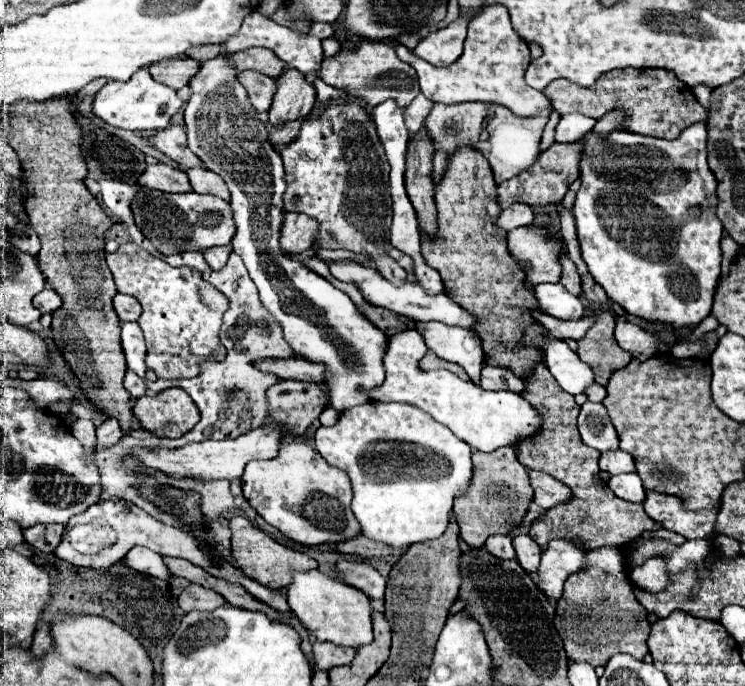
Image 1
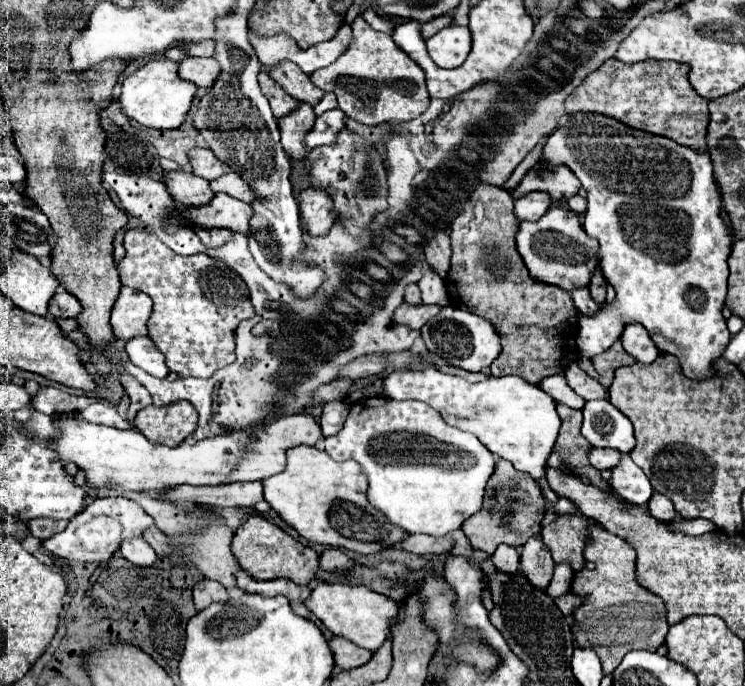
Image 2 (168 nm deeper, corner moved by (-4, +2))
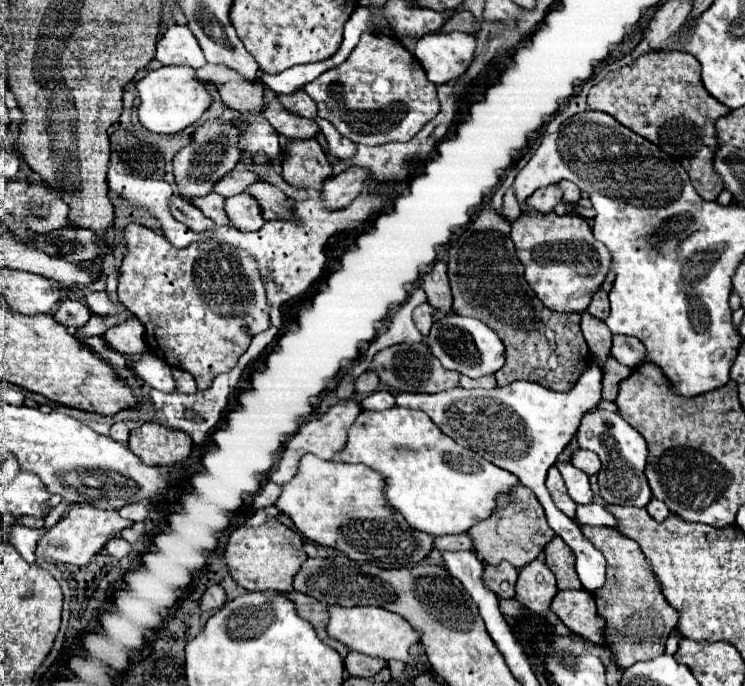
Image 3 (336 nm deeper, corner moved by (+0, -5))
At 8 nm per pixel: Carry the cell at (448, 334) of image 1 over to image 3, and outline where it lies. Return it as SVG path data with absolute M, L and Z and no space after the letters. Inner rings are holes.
M451 314L451 316L437 320L431 328L431 334L427 336L427 344L433 352L433 356L441 360L443 368L457 370L469 378L495 374L505 364L505 348L503 348L499 336L477 318Z

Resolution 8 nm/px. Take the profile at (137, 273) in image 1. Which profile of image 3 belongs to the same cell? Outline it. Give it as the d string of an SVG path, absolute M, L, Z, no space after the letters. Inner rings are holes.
M141 224L127 226L125 242L127 254L117 280L119 300L143 322L149 350L169 366L189 372L195 378L197 388L207 390L215 376L229 372L237 364L253 336L271 326L269 300L255 258L239 248L231 248L231 244L215 240L215 236L199 240L187 248L175 248L161 234Z

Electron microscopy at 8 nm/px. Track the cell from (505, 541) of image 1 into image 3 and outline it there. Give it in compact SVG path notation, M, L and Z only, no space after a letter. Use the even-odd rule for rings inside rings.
M501 562L499 566L485 564L483 584L495 596L513 598L515 596L515 582L517 582L517 570L511 568L511 564L507 564L507 562Z

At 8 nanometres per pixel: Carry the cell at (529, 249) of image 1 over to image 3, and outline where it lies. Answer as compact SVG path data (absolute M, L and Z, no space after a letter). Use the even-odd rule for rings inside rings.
M523 212L513 224L511 224L511 240L515 244L515 252L519 262L525 266L525 280L535 290L539 300L555 310L555 312L585 312L591 296L601 288L605 282L605 276L609 272L611 254L607 252L607 246L599 244L591 232L589 222L579 214L555 214L555 212Z

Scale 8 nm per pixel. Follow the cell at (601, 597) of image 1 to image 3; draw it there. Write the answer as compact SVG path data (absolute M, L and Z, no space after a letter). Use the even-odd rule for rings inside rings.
M583 526L583 534L593 542L597 550L607 556L607 584L593 592L599 614L607 620L607 642L611 644L611 652L621 668L629 668L639 660L651 660L665 652L665 642L669 634L675 630L679 614L671 604L667 604L655 574L647 558L641 552L641 546L621 534L615 528L597 528Z

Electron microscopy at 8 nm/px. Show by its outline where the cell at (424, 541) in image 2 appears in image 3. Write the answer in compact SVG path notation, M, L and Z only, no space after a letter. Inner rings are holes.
M453 534L453 536L441 536L435 538L435 550L473 550L473 540L471 536L465 534Z

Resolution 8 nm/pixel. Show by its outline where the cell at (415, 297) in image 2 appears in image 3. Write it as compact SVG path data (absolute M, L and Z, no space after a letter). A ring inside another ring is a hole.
M427 302L421 304L421 306L415 308L415 312L413 312L413 320L415 320L417 330L419 330L423 336L427 336L427 332L431 330L431 324L433 324L433 308L431 308Z

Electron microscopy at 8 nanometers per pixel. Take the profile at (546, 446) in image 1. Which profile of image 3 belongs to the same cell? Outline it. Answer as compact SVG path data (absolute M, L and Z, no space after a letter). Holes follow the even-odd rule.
M555 536L545 548L545 564L555 574L559 590L583 590L575 572L575 554L563 540L559 540L559 536Z

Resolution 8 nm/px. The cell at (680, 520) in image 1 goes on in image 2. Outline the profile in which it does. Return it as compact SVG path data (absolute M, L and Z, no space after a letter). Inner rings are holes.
M653 493L653 497L649 499L647 503L647 509L653 517L657 517L657 521L673 521L675 519L675 509L673 509L673 503L667 495L661 495L661 493Z

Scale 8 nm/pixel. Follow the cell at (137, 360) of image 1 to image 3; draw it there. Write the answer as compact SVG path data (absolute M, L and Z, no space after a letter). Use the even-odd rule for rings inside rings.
M143 354L143 358L135 364L135 374L143 378L151 388L163 392L175 392L175 380L171 376L171 368L157 356Z

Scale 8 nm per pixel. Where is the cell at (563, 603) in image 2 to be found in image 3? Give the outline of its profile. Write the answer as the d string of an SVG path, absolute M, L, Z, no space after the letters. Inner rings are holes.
M563 590L557 592L551 610L559 616L559 620L577 636L591 640L593 644L607 646L605 642L605 620L599 616L595 608L595 598L587 590Z

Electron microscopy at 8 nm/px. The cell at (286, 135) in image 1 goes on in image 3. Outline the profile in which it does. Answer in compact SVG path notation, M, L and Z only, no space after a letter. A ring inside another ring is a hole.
M317 118L317 124L319 124L321 132L325 134L327 144L329 144L329 150L331 150L333 156L337 156L341 160L349 160L349 158L353 158L357 154L357 146L349 138L343 138L327 120Z

